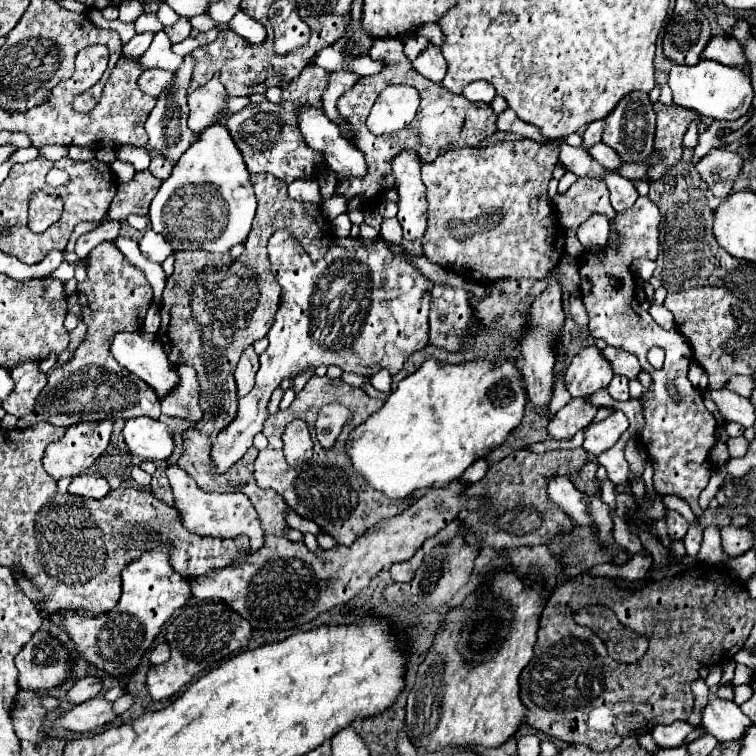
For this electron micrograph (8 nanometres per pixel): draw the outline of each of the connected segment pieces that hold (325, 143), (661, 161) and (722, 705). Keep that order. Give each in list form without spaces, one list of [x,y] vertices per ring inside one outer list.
[[[301,105],[297,123],[299,123],[299,131],[303,133],[305,143],[313,151],[321,151],[327,165],[337,175],[343,175],[343,177],[367,175],[363,153],[357,151],[349,141],[345,141],[339,127],[333,125],[331,119],[319,107]]]
[[[653,103],[653,109],[655,109],[655,115],[657,115],[657,133],[655,133],[655,151],[657,155],[651,155],[647,161],[653,163],[653,167],[649,169],[649,179],[651,181],[657,181],[671,165],[675,165],[679,159],[681,159],[681,141],[683,141],[683,135],[691,123],[691,119],[695,117],[695,111],[689,111],[689,109],[683,109],[683,107],[667,107],[663,103]]]
[[[711,697],[703,709],[701,725],[717,737],[717,741],[735,741],[751,727],[749,717],[733,703],[719,697]]]

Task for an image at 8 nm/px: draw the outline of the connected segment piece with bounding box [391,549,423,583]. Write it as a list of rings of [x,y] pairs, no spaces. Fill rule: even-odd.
[[[419,549],[411,559],[393,565],[393,567],[391,567],[391,577],[393,577],[395,581],[399,581],[399,583],[411,581],[413,575],[415,575],[415,571],[417,571],[417,567],[419,567],[421,563],[423,563],[423,549]]]

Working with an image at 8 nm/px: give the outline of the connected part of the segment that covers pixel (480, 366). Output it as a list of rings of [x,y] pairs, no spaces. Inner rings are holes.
[[[477,359],[459,365],[425,361],[413,375],[405,377],[389,395],[385,405],[361,423],[347,441],[347,455],[359,475],[391,499],[401,499],[417,489],[457,479],[471,463],[503,445],[511,431],[521,425],[527,391],[517,365],[507,361]]]

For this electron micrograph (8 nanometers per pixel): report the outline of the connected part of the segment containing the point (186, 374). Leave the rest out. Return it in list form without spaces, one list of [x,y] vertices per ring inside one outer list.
[[[179,365],[177,375],[181,379],[177,391],[169,395],[165,401],[161,401],[161,411],[163,415],[169,417],[181,417],[185,421],[201,421],[203,419],[203,409],[199,407],[199,381],[197,373],[189,365]]]

